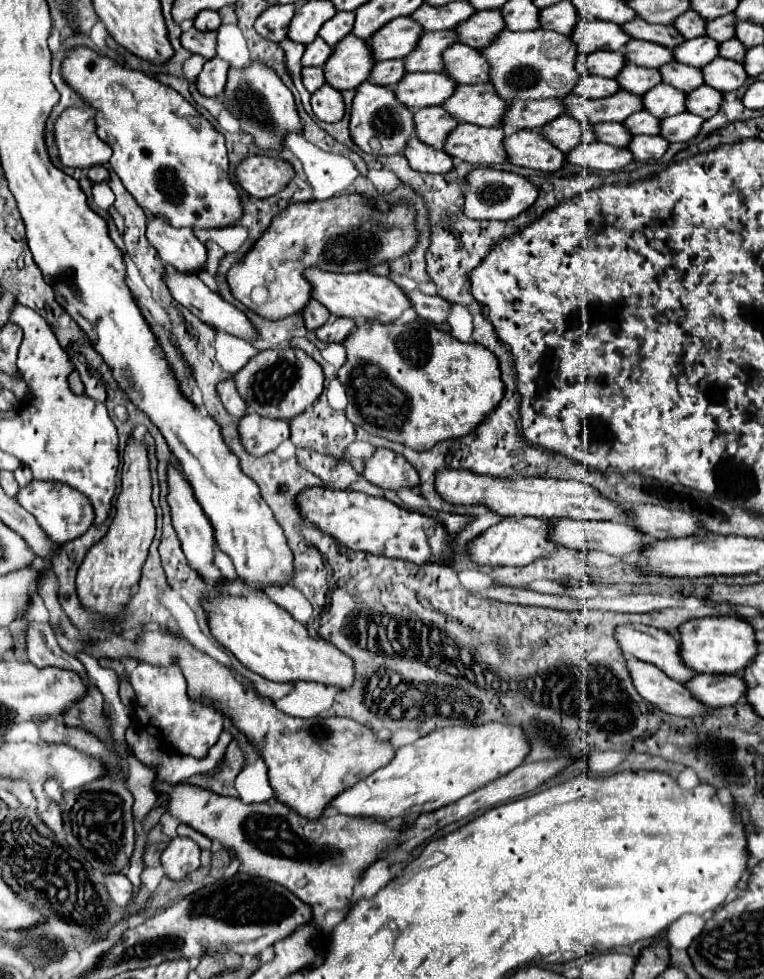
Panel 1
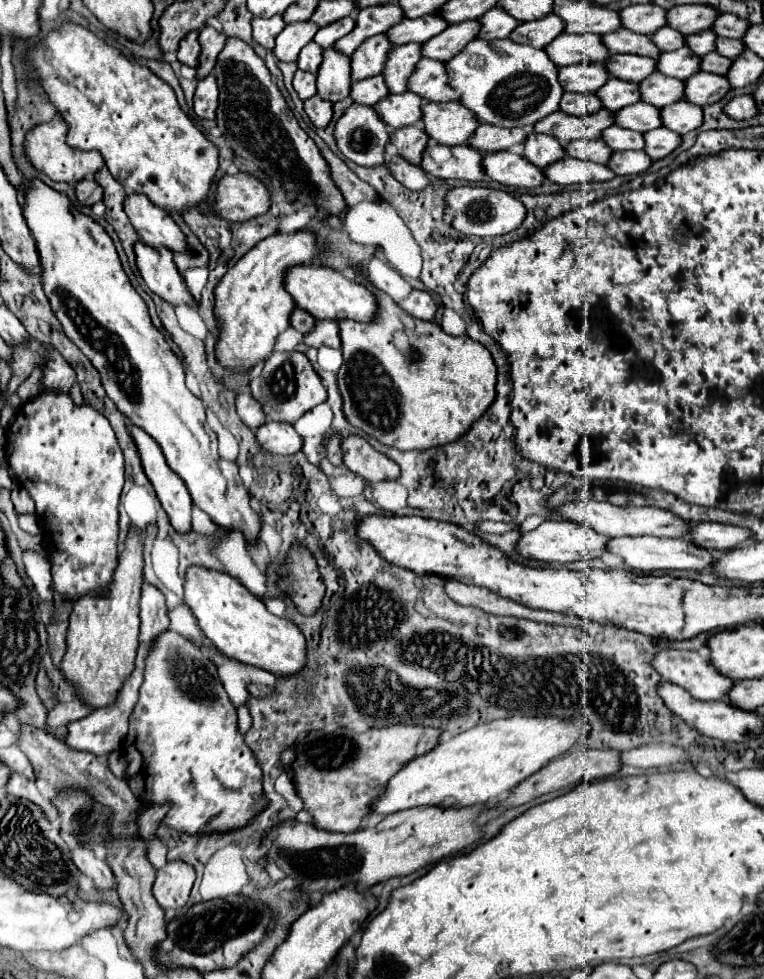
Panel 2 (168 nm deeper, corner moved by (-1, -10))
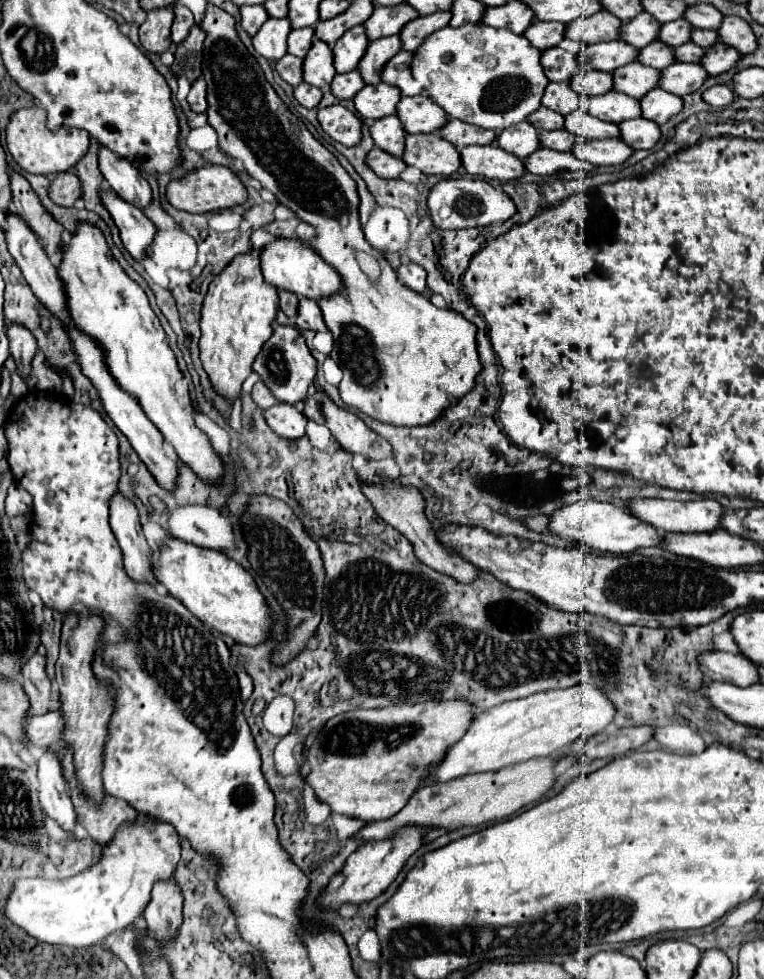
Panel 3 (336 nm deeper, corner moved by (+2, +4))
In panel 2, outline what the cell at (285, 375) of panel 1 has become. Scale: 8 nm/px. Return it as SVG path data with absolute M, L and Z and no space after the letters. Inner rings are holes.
M274 352L266 362L258 378L250 380L252 396L262 404L268 420L294 424L314 406L326 400L326 388L322 386L320 376L314 372L310 360L302 352Z

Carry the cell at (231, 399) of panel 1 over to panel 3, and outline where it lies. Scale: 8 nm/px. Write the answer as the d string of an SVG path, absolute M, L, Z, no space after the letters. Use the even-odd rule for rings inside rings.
M257 382L257 384L253 386L251 398L253 398L253 402L255 402L257 406L261 406L261 410L267 410L267 408L271 408L271 406L277 402L263 382Z

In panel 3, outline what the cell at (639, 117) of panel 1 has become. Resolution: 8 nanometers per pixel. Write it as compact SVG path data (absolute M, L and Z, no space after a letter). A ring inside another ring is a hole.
M577 110L569 116L565 116L565 128L573 134L577 134L583 140L601 140L601 138L615 138L619 136L619 126L613 122L603 122L595 116L591 116L585 110Z

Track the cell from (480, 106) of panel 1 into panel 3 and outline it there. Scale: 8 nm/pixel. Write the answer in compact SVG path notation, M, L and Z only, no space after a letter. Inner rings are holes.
M425 94L409 96L409 98L403 96L397 106L397 116L409 134L437 132L449 122L445 110Z

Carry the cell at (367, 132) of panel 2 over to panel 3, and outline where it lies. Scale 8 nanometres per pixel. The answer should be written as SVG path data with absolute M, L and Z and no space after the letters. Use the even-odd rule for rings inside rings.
M341 104L321 108L317 120L323 126L323 130L333 140L341 142L343 146L357 146L361 142L361 138L363 138L363 134L361 134L361 130L363 130L361 118L355 112L341 106Z

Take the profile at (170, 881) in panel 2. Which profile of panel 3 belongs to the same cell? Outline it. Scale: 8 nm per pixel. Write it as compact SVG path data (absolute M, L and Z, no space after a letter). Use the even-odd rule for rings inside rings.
M157 880L143 916L147 920L147 928L159 942L171 938L181 926L181 910L183 894L179 884L175 880Z

